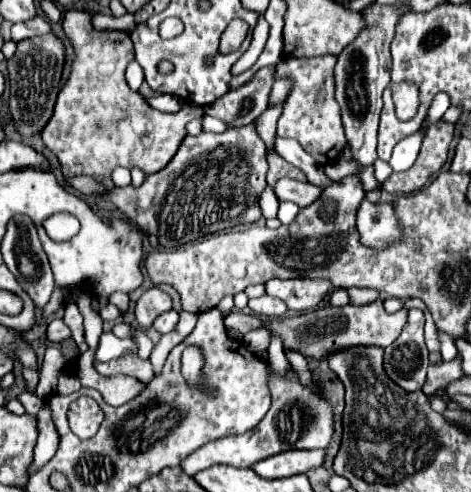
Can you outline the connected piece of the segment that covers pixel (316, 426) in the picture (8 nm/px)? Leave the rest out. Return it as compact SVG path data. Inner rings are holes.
M267 352L261 354L261 360L267 364L267 384L271 390L271 408L265 414L265 418L259 422L259 428L249 430L239 436L225 436L219 438L207 446L201 446L195 450L191 456L187 456L181 466L189 476L195 476L197 472L215 466L215 464L229 464L229 466L239 466L247 468L257 464L259 460L265 460L269 456L275 456L285 450L293 448L327 448L333 436L333 406L325 398L321 386L315 382L317 390L309 390L299 382L299 376L293 368L289 368L287 374L277 374L271 368Z

